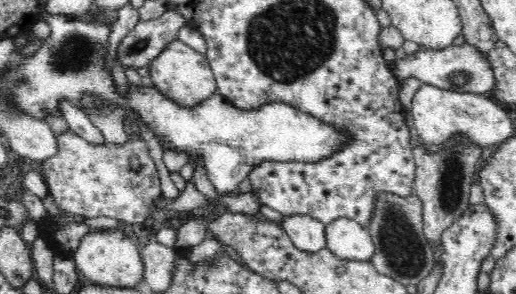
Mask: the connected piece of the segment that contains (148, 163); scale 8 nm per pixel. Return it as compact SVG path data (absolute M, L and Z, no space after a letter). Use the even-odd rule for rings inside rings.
M70 131L65 134L54 133L54 141L56 141L56 153L54 153L54 159L42 163L40 167L42 167L42 173L44 173L44 181L46 181L48 187L50 187L48 192L50 195L54 195L54 200L60 210L66 213L83 216L84 218L109 217L123 222L126 227L135 223L142 224L146 219L152 217L152 214L154 215L154 211L158 211L156 210L156 206L158 201L163 197L163 191L161 190L161 182L158 179L158 168L151 158L151 155L148 155L148 147L143 139L140 141L136 135L130 135L130 143L124 145L124 149L118 149L118 147L114 147L112 143L108 143L108 147L94 147L94 144L99 143L90 143L90 141L82 139L80 134Z

